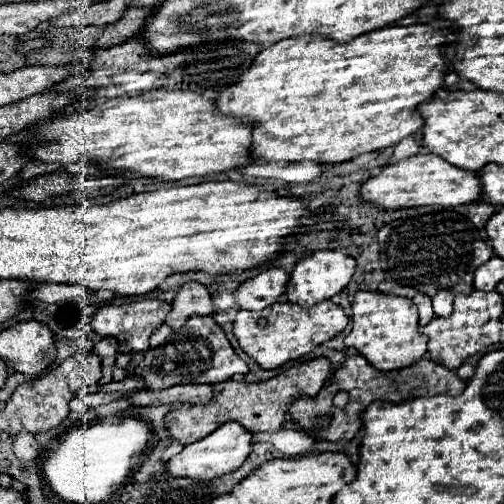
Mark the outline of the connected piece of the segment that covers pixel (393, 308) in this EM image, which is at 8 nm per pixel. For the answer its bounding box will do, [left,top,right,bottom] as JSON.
[345,291,427,371]

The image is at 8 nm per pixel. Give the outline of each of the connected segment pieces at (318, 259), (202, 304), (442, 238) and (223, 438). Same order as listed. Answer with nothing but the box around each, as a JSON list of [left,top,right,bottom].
[[287,249,357,307],[167,281,213,329],[377,209,493,317],[165,423,253,483]]

